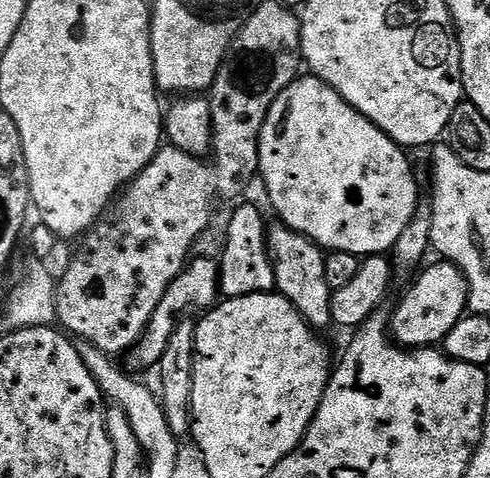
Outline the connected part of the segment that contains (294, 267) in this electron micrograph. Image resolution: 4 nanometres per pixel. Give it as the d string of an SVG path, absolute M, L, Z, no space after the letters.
M275 224L272 230L270 227L266 231L265 245L267 258L271 262L275 277L275 290L291 301L295 311L302 316L308 326L312 328L330 327L332 325L331 296L333 291L324 276L324 251L303 235L295 233L282 224Z

